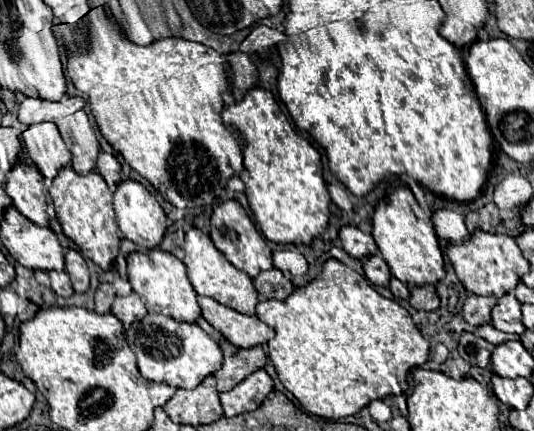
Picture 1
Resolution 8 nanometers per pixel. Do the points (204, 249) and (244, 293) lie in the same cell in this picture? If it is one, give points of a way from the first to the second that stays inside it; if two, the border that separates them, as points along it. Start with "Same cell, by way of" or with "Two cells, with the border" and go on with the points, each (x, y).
Same cell, by way of (221, 286)

